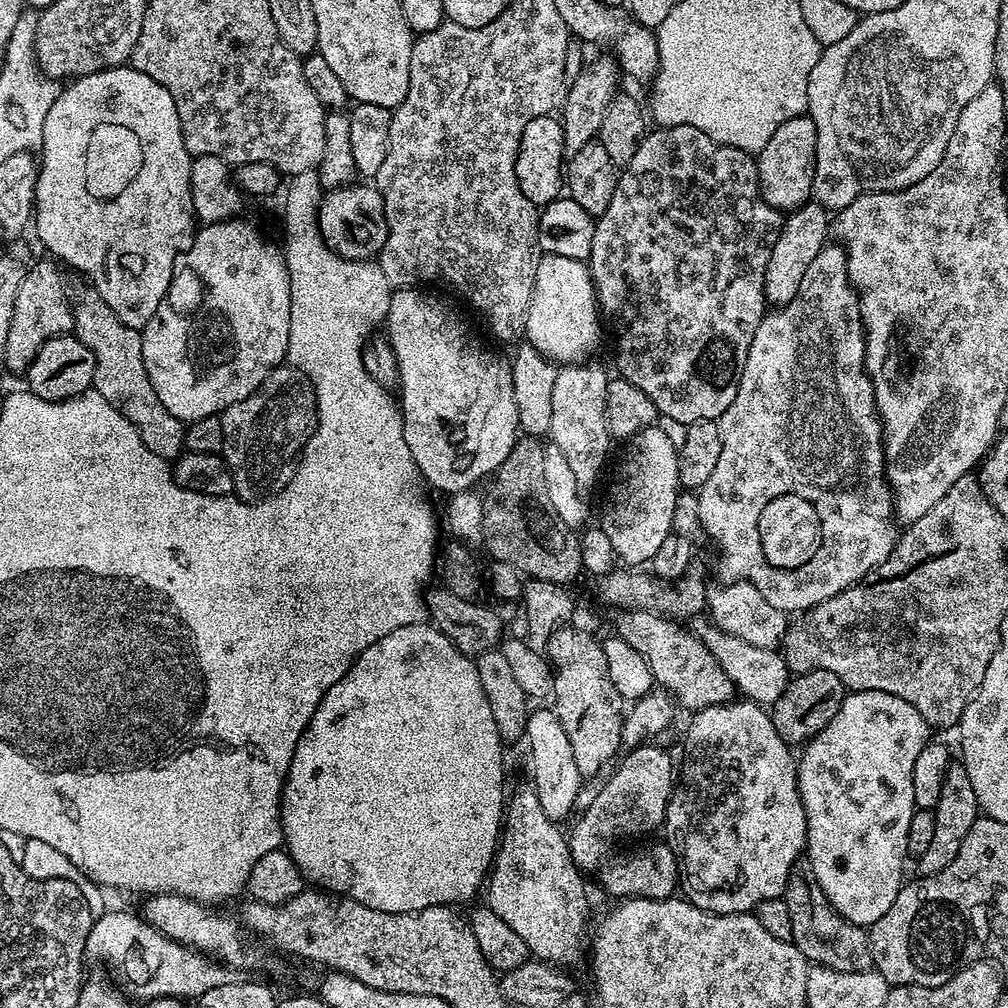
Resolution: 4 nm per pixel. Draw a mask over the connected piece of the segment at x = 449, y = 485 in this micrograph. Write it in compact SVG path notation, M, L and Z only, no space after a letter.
M416 286L393 291L386 321L386 338L391 341L398 362L398 407L404 414L404 437L416 469L438 491L463 494L475 489L483 476L488 478L495 474L502 462L506 462L506 454L510 454L518 439L520 423L518 406L514 406L512 366L498 353L480 348L467 322L456 316L455 310L448 308L446 301L428 292L431 291Z

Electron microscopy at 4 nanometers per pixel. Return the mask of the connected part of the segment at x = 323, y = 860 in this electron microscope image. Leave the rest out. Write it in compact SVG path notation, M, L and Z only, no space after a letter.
M431 623L402 626L394 630L394 634L386 634L386 638L378 638L374 646L356 659L351 670L326 690L322 702L304 727L284 781L284 794L280 797L283 847L309 885L338 896L349 896L354 902L362 902L362 906L370 906L370 910L417 912L439 904L457 906L463 900L472 900L479 888L481 891L493 867L501 839L506 805L504 748L506 744L500 739L494 714L490 714L490 702L486 702L486 690L482 690L475 659L460 652L458 646Z

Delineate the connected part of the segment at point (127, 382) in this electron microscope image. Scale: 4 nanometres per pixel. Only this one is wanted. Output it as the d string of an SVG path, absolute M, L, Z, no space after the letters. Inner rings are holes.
M89 295L88 300L88 324L77 323L74 335L83 344L96 353L96 365L94 366L94 378L92 388L95 395L101 400L110 402L114 410L118 410L140 432L142 442L146 442L146 450L154 450L158 458L165 462L175 462L185 451L184 429L185 421L174 418L162 406L158 394L154 394L154 386L150 386L150 374L146 374L146 362L142 362L142 338L141 329L126 326L106 306L101 296Z

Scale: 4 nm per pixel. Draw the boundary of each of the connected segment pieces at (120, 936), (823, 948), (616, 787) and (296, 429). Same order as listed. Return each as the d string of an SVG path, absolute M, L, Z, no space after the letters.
M127 910L95 917L84 951L89 961L101 960L106 967L112 968L111 975L129 997L137 996L141 1002L163 996L199 998L206 994L206 990L214 990L214 986L229 983L230 972L223 963L187 944L170 939L149 924L143 915L136 913L135 916L133 912Z
M802 862L793 869L782 899L790 917L791 941L809 963L839 972L865 972L871 967L872 955L869 952L867 931L833 910L825 892L818 886L810 864Z
M645 742L631 749L627 755L619 761L621 764L612 777L598 788L594 802L583 809L580 821L567 837L573 862L585 873L595 873L613 855L612 847L616 840L623 836L640 836L655 828L657 831L663 825L664 811L674 787L671 754L659 748L656 742Z
M281 366L266 377L259 390L250 394L250 398L234 402L234 406L220 413L219 417L224 435L222 455L232 471L232 487L235 495L239 499L255 502L280 492L294 478L300 453L316 429L316 391L310 378L302 370Z

